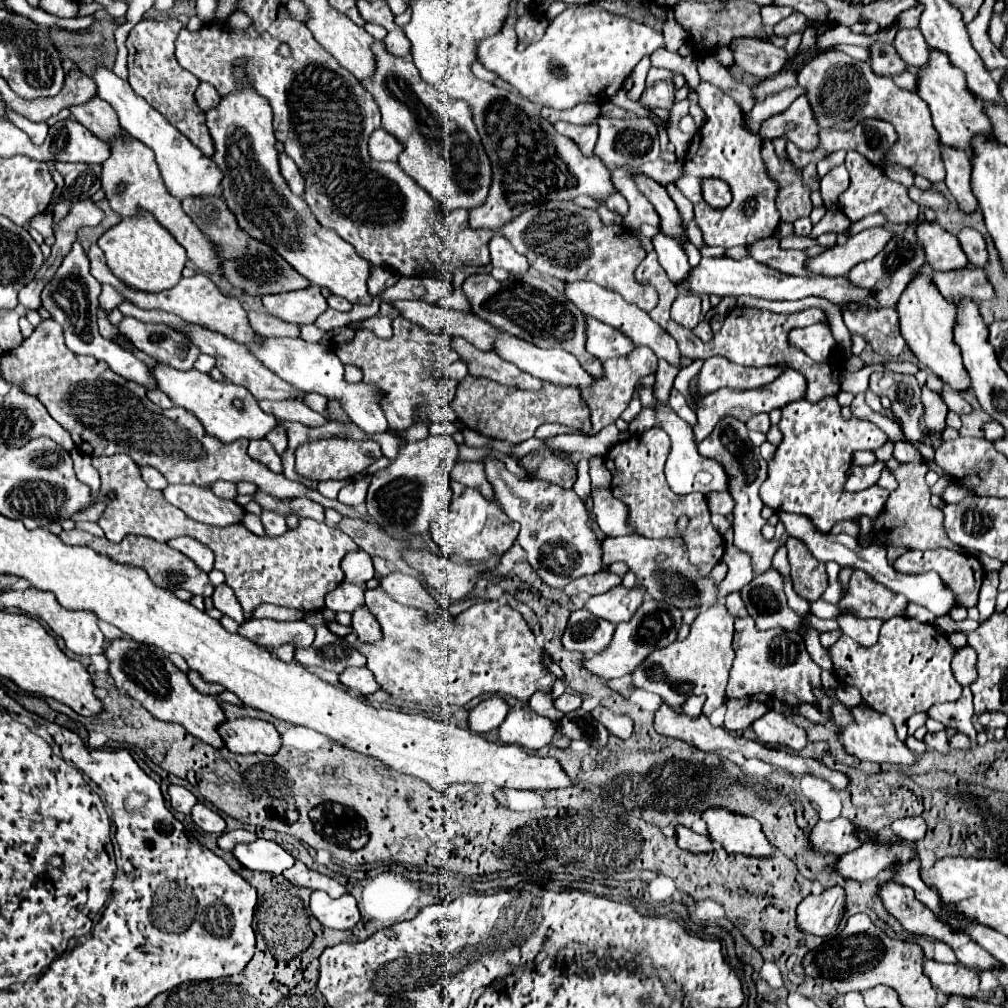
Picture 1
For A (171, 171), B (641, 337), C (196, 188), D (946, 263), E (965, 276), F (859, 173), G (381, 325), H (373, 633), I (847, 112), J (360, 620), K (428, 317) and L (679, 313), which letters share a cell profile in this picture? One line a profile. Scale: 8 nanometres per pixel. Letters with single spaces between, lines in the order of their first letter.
A C
B
D
E
F
G
H J
I
K
L

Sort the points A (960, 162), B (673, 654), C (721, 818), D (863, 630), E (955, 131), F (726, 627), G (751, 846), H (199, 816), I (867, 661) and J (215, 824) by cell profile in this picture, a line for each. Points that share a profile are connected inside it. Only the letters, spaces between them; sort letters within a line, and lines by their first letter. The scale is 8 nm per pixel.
A
B F
C G
D
E
H J
I

